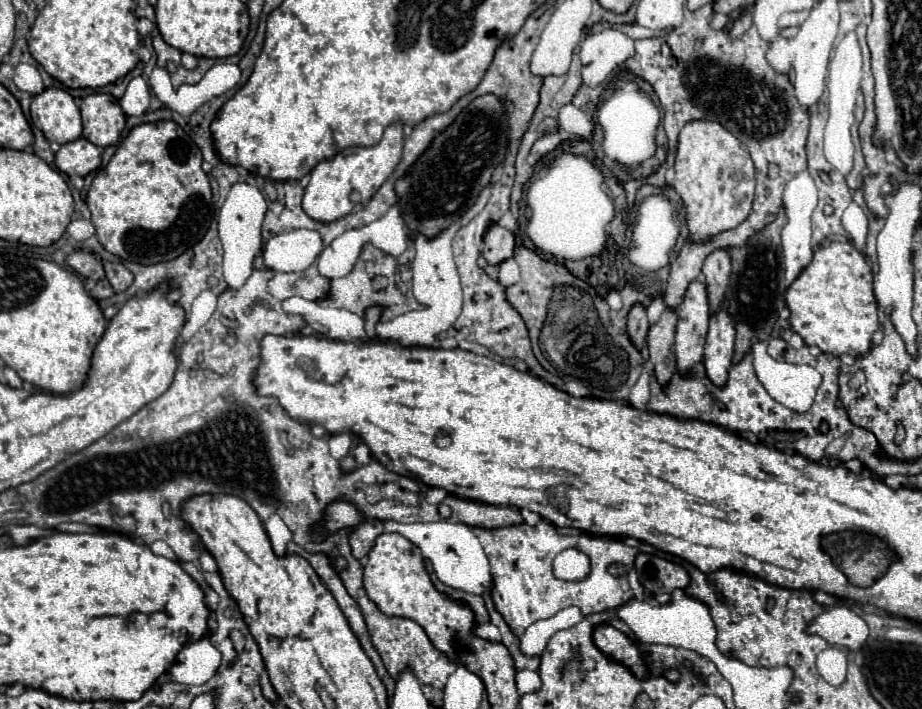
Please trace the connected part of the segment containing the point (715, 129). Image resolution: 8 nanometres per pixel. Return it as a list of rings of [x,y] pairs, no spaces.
[[[690,120],[680,136],[676,150],[674,188],[684,200],[690,238],[700,242],[722,230],[738,226],[752,210],[754,200],[754,162],[742,150],[740,140],[722,128],[718,120]]]

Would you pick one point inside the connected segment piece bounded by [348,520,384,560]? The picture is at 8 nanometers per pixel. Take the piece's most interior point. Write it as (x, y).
(361, 539)

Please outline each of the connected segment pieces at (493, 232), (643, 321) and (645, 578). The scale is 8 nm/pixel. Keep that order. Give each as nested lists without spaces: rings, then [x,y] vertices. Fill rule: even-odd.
[[[492,224],[484,236],[482,256],[488,260],[488,264],[502,264],[504,260],[512,258],[514,254],[516,254],[514,234],[506,228]]]
[[[634,304],[634,308],[628,312],[628,334],[630,334],[630,340],[634,342],[636,348],[644,346],[648,326],[650,324],[646,318],[646,310],[642,308],[642,304]]]
[[[638,554],[634,566],[644,592],[652,598],[658,594],[672,594],[676,588],[686,588],[690,584],[690,576],[680,564],[658,556]]]

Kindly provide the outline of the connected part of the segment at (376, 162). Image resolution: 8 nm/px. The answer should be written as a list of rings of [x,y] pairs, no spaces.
[[[394,122],[384,130],[382,140],[376,146],[354,146],[338,152],[332,160],[322,160],[312,172],[310,182],[304,190],[302,208],[304,212],[320,222],[334,222],[354,210],[354,202],[350,200],[350,192],[358,190],[362,200],[370,200],[376,190],[392,176],[400,158],[402,158],[402,144],[404,144],[404,124]]]

